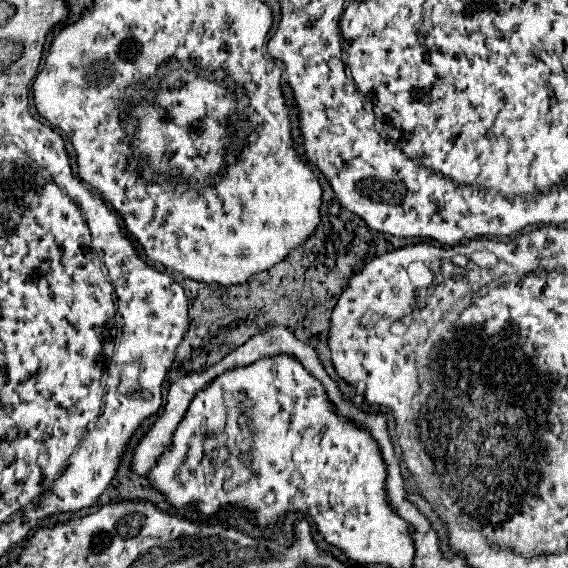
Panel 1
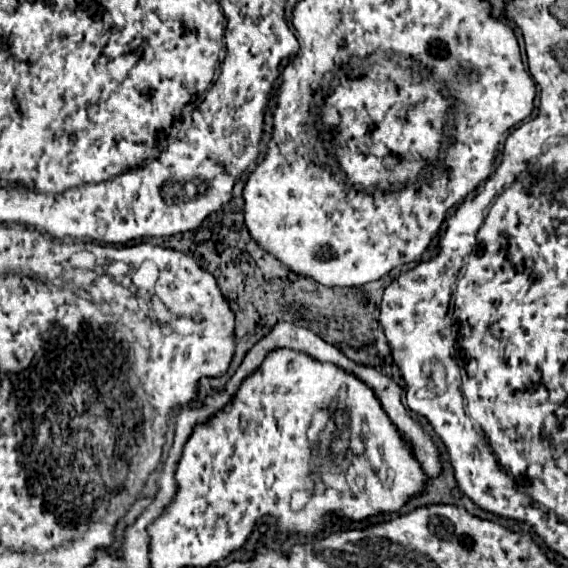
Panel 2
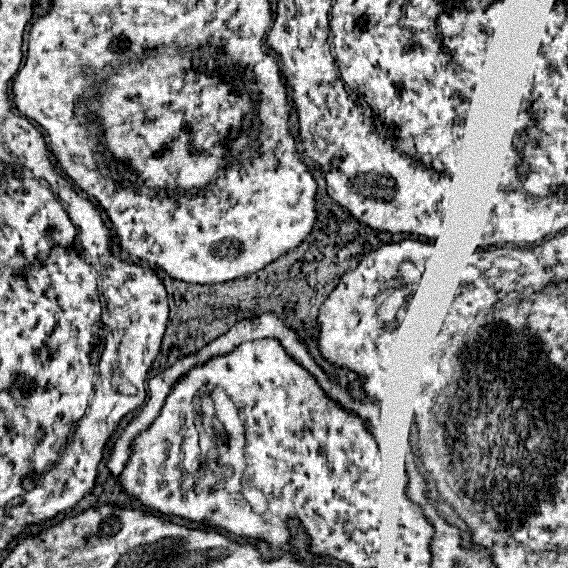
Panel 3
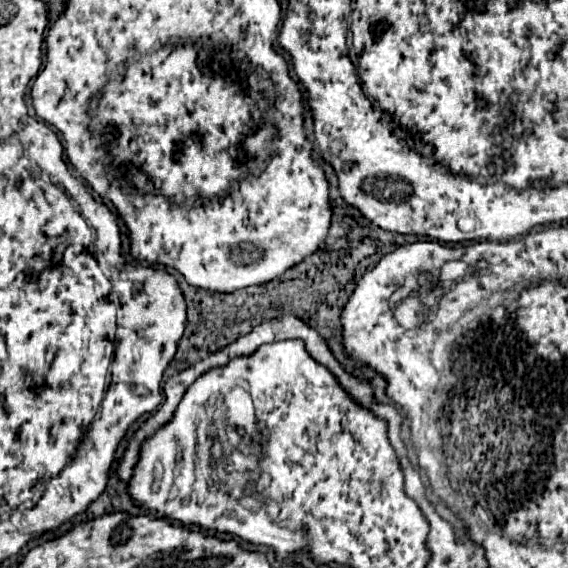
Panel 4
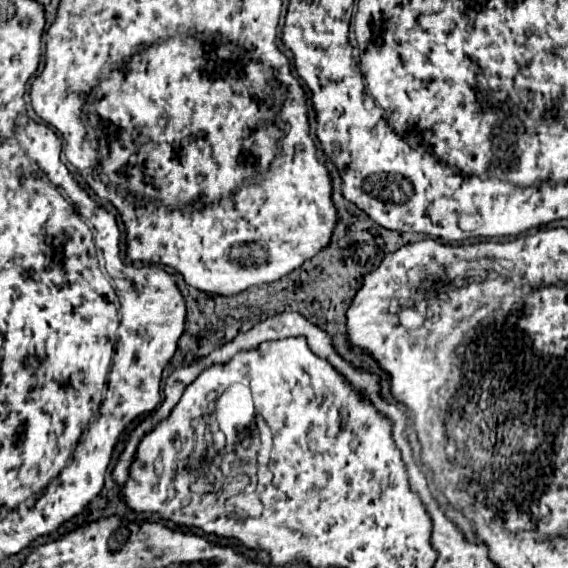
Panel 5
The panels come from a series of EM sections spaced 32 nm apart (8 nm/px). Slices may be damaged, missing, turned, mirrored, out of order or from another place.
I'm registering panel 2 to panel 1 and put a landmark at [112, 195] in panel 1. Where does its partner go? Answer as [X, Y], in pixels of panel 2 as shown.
[455, 195]

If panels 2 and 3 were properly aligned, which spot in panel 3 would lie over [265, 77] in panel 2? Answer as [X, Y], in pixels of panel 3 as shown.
[292, 74]

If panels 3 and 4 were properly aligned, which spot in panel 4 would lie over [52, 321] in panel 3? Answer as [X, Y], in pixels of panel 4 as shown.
[63, 324]

